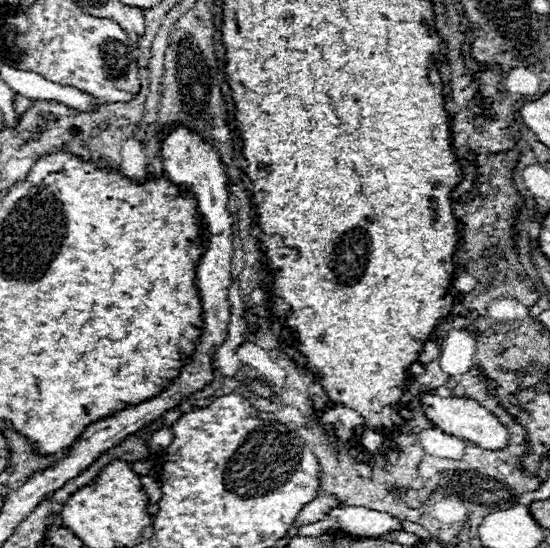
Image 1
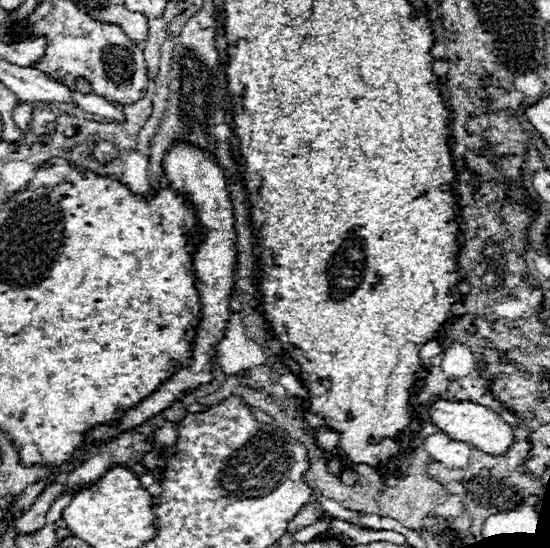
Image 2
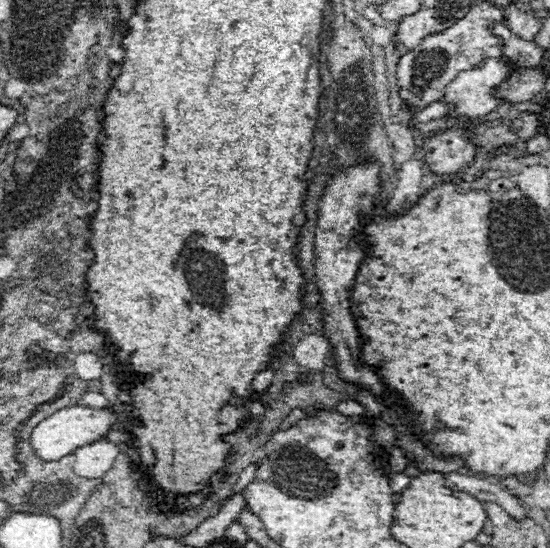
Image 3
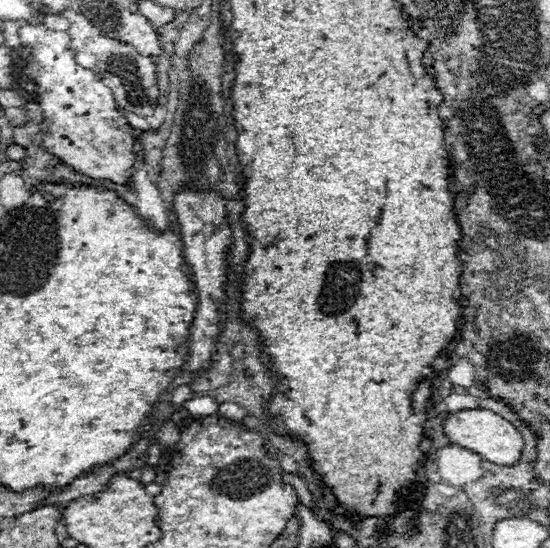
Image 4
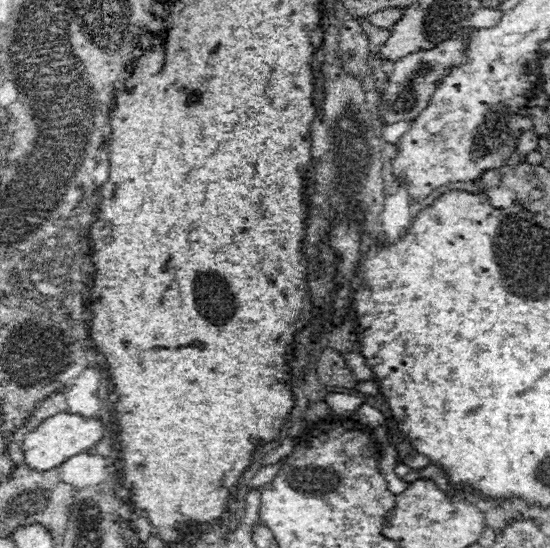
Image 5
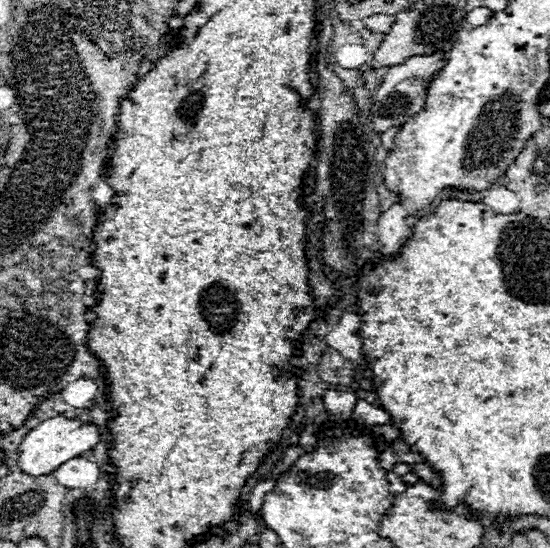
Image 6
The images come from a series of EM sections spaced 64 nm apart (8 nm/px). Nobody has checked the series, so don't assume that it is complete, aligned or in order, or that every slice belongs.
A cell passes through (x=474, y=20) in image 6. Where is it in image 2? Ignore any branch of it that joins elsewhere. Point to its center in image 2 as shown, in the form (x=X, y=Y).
(x=24, y=53)

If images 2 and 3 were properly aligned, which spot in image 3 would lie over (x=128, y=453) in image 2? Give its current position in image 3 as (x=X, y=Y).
(x=421, y=453)

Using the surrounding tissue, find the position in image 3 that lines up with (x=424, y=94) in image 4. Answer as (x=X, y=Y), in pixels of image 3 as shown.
(x=125, y=94)

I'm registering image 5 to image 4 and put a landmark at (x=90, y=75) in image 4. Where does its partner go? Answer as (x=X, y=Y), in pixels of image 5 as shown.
(x=459, y=75)

